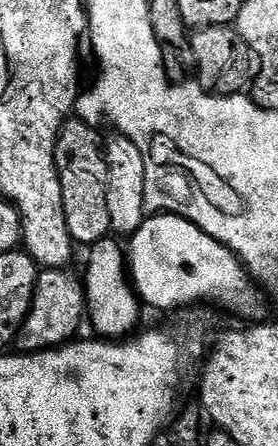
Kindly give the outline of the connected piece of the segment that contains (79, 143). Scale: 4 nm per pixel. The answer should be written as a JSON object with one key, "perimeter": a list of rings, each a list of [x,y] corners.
{"perimeter":[[[80,120],[66,121],[57,137],[55,164],[59,184],[63,188],[63,208],[67,228],[74,243],[92,247],[95,242],[106,241],[111,234],[111,212],[107,212],[107,160],[103,149],[102,131]]]}

